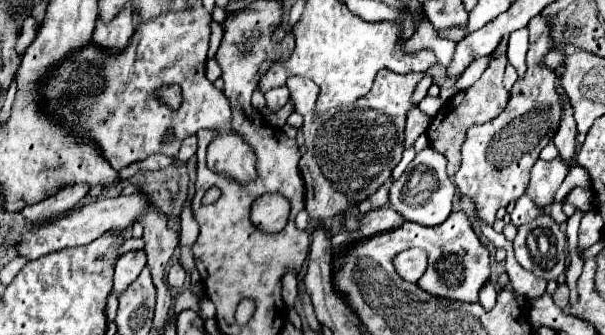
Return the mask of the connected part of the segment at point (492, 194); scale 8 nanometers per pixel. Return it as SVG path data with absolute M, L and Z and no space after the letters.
M534 16L528 24L528 32L530 48L526 54L526 76L516 80L510 92L510 102L498 118L468 130L462 146L462 166L454 176L458 190L472 200L478 220L488 226L494 226L498 208L508 206L526 192L530 168L538 160L540 150L552 142L562 116L562 102L556 92L556 76L552 70L538 66L542 56L550 50L546 20L542 16Z

